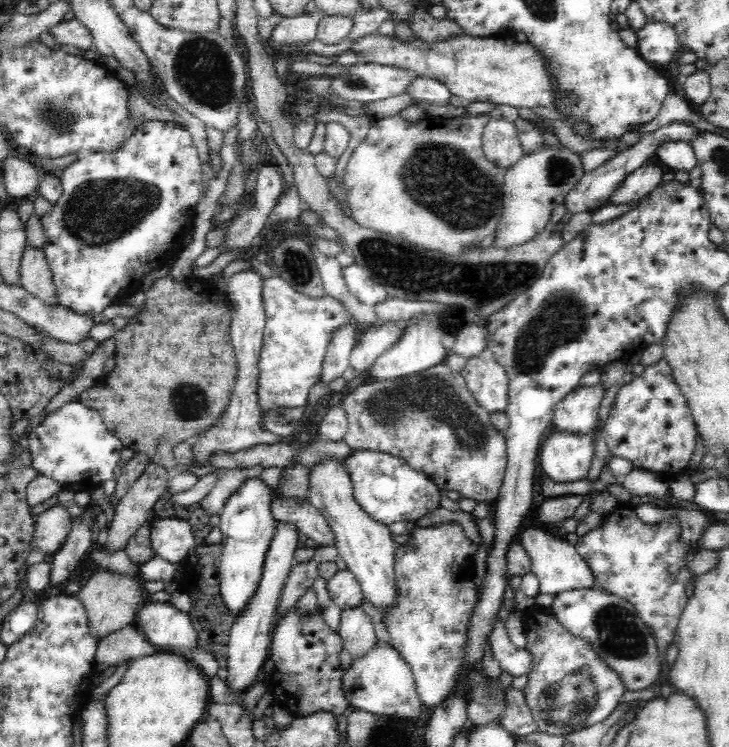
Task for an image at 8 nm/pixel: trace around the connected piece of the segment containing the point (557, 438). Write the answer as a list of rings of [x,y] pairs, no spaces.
[[[552,434],[540,446],[538,462],[542,474],[559,484],[588,478],[594,457],[592,434]]]

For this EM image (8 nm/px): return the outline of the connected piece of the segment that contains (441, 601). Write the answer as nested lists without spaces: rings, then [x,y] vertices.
[[[454,524],[438,526],[438,528],[415,528],[408,540],[408,544],[400,546],[396,551],[395,584],[396,604],[385,614],[384,622],[391,636],[391,644],[400,653],[402,659],[408,663],[414,677],[416,692],[420,702],[428,708],[436,708],[442,704],[450,693],[462,691],[466,695],[466,720],[475,728],[490,723],[502,725],[500,719],[507,710],[506,686],[501,685],[498,678],[488,678],[483,674],[483,665],[480,662],[471,664],[465,658],[468,642],[469,622],[473,615],[474,604],[478,590],[474,589],[473,558],[478,545],[470,542],[462,528]]]

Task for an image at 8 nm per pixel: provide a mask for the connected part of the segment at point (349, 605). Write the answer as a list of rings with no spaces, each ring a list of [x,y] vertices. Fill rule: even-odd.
[[[348,569],[336,572],[326,583],[330,598],[342,611],[362,606],[361,585]]]

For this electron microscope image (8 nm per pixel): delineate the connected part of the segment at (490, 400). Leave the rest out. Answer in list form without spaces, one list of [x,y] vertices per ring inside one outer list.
[[[484,349],[478,356],[470,357],[461,370],[461,375],[465,378],[468,390],[477,400],[478,405],[488,413],[505,413],[508,406],[509,380],[504,367],[492,355],[491,350]]]

